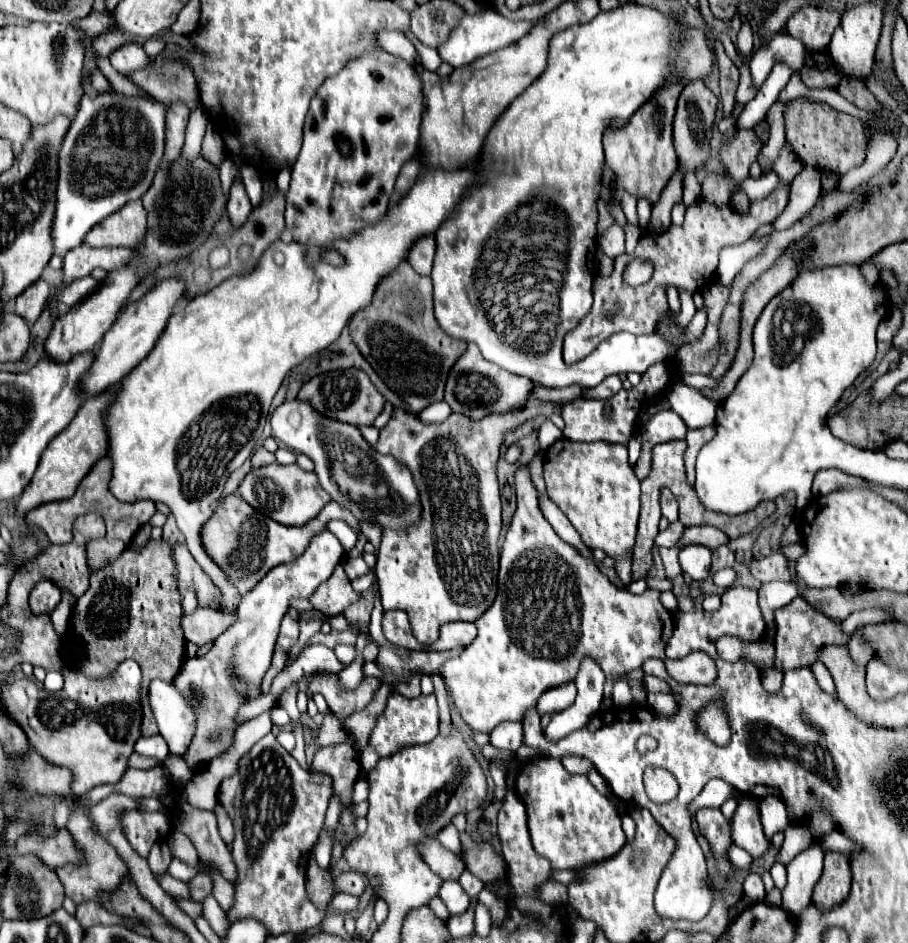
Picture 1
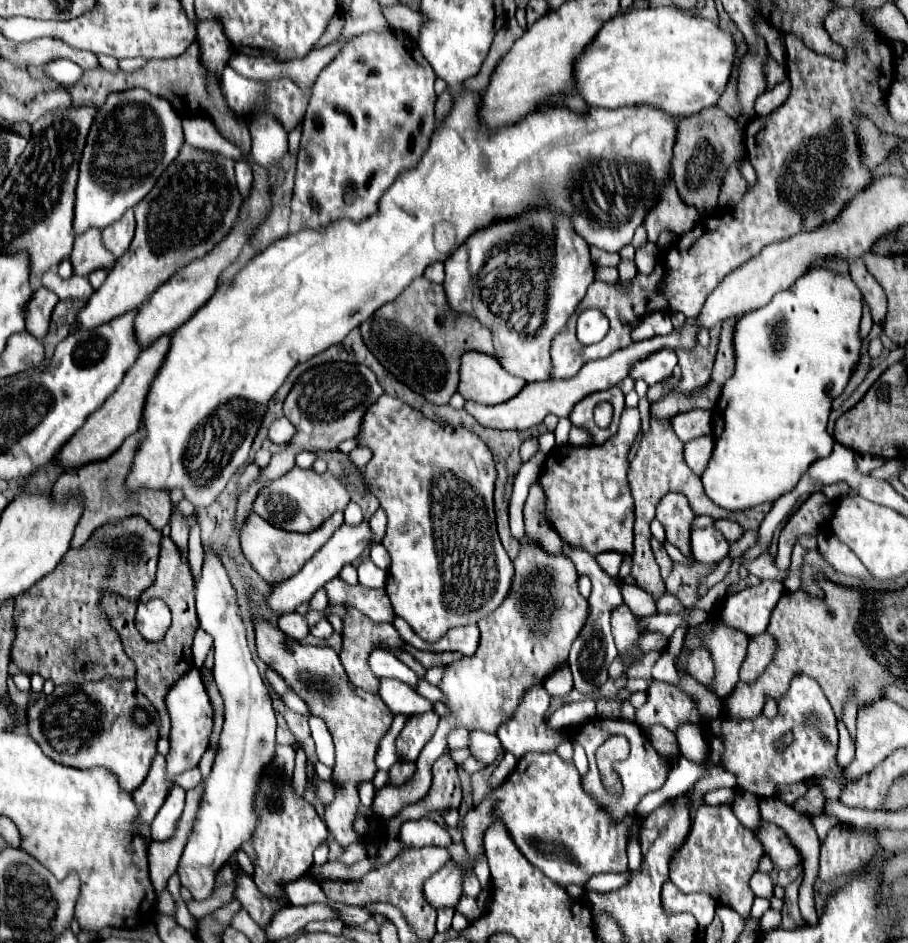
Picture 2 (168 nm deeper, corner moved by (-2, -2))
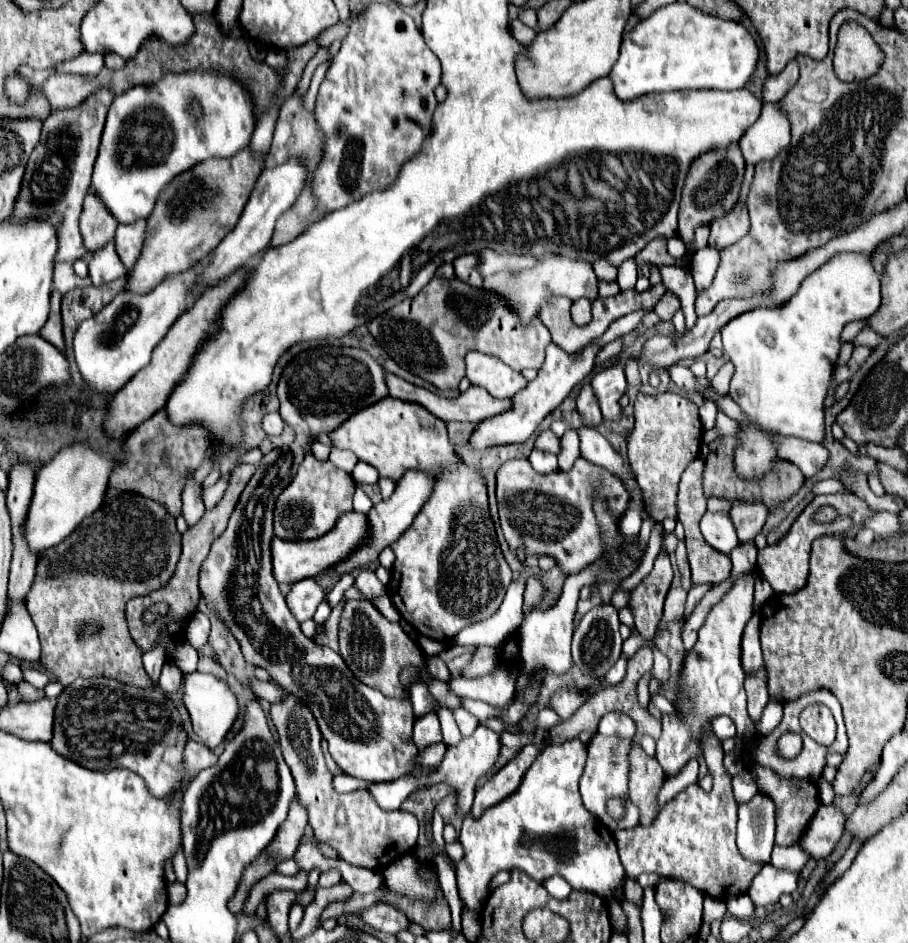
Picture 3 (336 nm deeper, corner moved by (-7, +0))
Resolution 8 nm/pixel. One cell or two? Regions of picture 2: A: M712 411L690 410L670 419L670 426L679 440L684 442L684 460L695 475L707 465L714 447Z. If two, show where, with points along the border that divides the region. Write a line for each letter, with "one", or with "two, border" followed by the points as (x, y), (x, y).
A: two, border (711, 434), (699, 434), (684, 443)

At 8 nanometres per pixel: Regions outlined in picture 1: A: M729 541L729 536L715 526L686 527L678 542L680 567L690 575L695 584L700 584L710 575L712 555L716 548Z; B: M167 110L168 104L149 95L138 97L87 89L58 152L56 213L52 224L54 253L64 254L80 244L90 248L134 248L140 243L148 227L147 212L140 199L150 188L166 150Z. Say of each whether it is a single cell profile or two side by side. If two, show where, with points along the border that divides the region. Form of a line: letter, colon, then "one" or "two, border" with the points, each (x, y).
A: two, border (680, 549), (689, 543), (701, 543), (713, 551)
B: two, border (139, 200), (128, 201), (111, 215), (97, 223), (84, 236), (84, 243)

